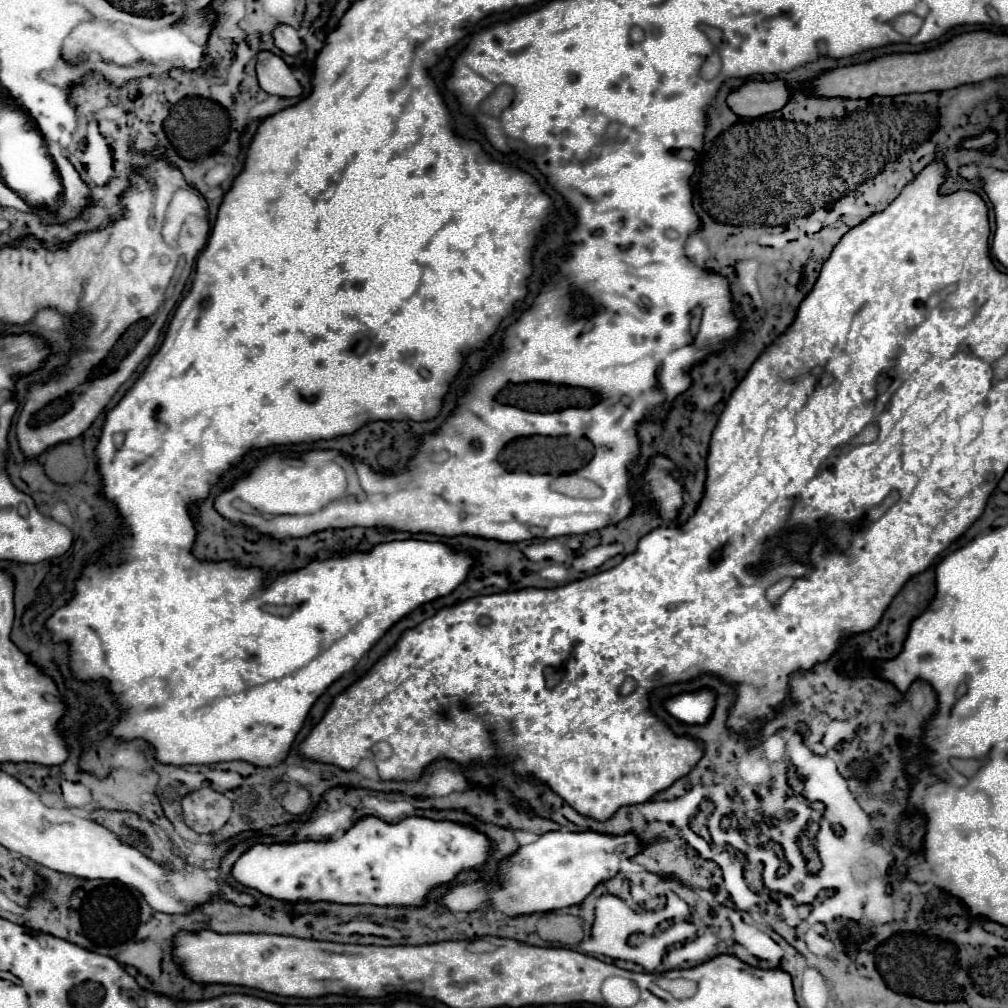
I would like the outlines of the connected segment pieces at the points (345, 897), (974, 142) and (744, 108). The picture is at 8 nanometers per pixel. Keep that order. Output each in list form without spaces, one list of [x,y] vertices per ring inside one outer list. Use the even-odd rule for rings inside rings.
[[[361,818],[345,834],[325,842],[297,844],[255,844],[233,866],[233,876],[243,886],[257,888],[261,894],[297,902],[297,900],[327,900],[341,904],[379,904],[379,906],[421,906],[431,888],[451,882],[463,868],[481,868],[489,856],[491,842],[475,828],[455,822],[433,822],[427,818],[405,818],[397,824],[387,824],[379,818]]]
[[[989,132],[989,134],[983,134],[981,138],[971,138],[971,140],[965,140],[963,146],[965,148],[977,148],[977,150],[983,150],[983,148],[991,148],[995,144],[995,134]]]
[[[783,80],[773,82],[745,82],[739,90],[731,92],[727,98],[729,108],[741,118],[759,118],[781,110],[787,104],[787,84]]]

